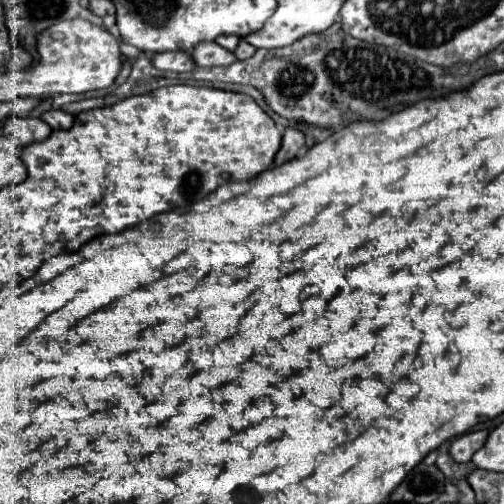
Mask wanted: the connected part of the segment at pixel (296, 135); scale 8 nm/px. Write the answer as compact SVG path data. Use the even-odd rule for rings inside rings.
M289 127L289 129L285 129L285 133L283 133L283 141L281 141L281 149L279 149L279 153L275 155L275 165L283 165L285 161L291 161L291 159L295 159L301 151L303 151L303 147L305 147L305 137L303 137L303 133L299 131L299 129L295 129L295 127Z

